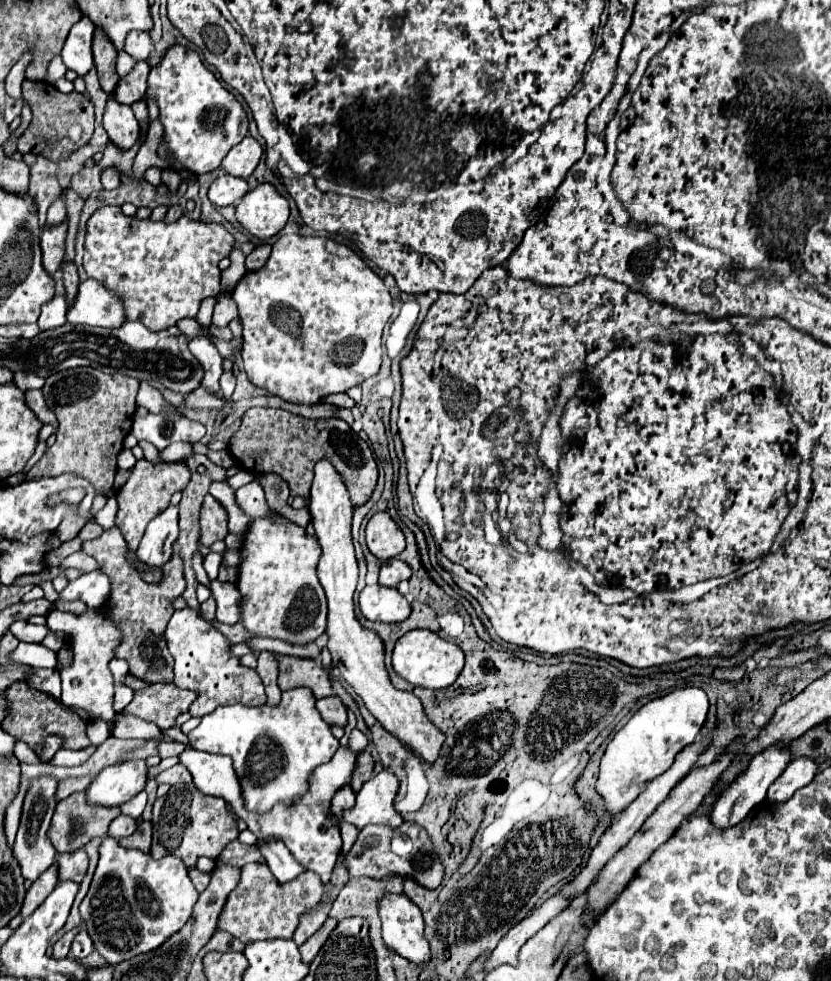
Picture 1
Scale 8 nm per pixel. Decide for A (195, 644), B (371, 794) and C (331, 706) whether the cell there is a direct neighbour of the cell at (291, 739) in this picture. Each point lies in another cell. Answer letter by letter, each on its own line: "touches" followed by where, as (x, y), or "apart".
A: touches (233, 703)
B: apart
C: touches (321, 715)

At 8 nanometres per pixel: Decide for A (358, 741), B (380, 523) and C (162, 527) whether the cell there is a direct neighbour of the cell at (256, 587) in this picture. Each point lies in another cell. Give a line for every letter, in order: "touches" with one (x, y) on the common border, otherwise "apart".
A: apart
B: apart
C: apart

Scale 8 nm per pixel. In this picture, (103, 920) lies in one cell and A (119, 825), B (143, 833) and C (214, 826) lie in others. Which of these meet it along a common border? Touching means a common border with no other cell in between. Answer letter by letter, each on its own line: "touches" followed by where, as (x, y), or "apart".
A: touches (113, 837)
B: touches (132, 848)
C: touches (169, 855)

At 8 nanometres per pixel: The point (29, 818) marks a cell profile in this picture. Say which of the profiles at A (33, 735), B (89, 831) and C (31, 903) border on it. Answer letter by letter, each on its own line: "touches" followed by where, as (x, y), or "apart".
A: apart
B: touches (49, 827)
C: touches (43, 872)

